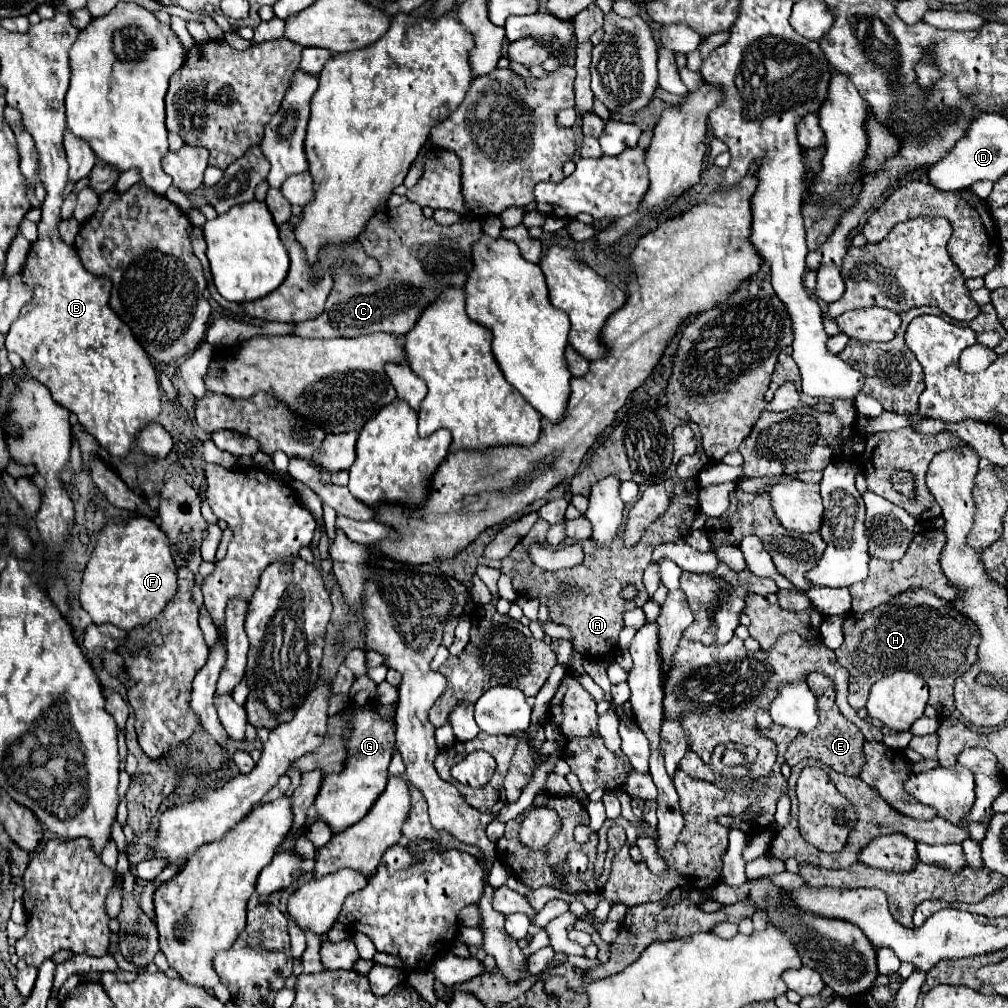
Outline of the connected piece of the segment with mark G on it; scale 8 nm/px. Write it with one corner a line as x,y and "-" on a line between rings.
369,706
353,710
353,732
347,734
347,764
341,774
327,774
323,778
321,790
315,798
315,808
319,812
319,818
331,826
333,834
343,832
347,826
357,824
369,808
375,804
375,800
381,796
381,792
387,786
387,766
391,762
393,750
395,750
395,728
389,720
381,718
375,710
369,710

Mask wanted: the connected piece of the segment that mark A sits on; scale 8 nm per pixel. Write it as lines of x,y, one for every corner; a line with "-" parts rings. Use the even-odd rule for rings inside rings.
673,474
673,496
669,502
669,508
665,514
661,514
645,532
643,538
635,546
623,546
623,536
617,536
611,544
607,546
597,546
593,540
583,540
583,552
585,560
579,566
557,570
557,572
547,572
539,568
531,556
529,550
517,550
503,558
501,562
501,572
509,574
513,578
513,586
519,594
537,598
541,604
549,608
549,618
565,624
571,628
575,636
575,648
585,656
585,658
607,658
619,650
617,646
617,636
623,628
623,612
632,610
637,606
643,606
649,597
642,582
643,572
651,562
651,552
657,544
661,542
671,542
665,538
683,538
691,522
695,518
695,512
699,512
699,502
689,502
687,500
687,482
677,478
-
625,548
625,552
623,552
-
633,584
637,588
638,595
635,600
623,602
621,599
621,588
-
618,593
618,598
615,598

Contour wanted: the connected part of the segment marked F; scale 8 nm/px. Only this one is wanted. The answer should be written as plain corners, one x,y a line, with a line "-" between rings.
145,516
131,518
125,526
121,526
121,518
111,518
97,538
79,592
81,606
93,618
93,624
111,622
129,632
159,616
175,592
177,566
163,530

